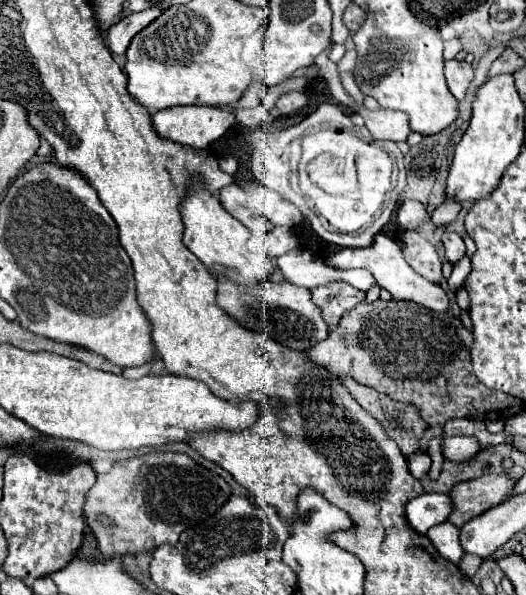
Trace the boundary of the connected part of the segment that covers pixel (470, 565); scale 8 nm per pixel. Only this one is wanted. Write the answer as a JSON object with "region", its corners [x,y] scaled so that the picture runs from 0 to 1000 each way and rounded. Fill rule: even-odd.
{"region":[[[884,929],[880,936],[876,936],[876,946],[873,946],[873,953],[876,953],[876,960],[884,963],[884,966],[892,966],[895,970],[895,963],[903,963],[907,960],[907,953],[918,946],[918,939],[907,933]]]}

